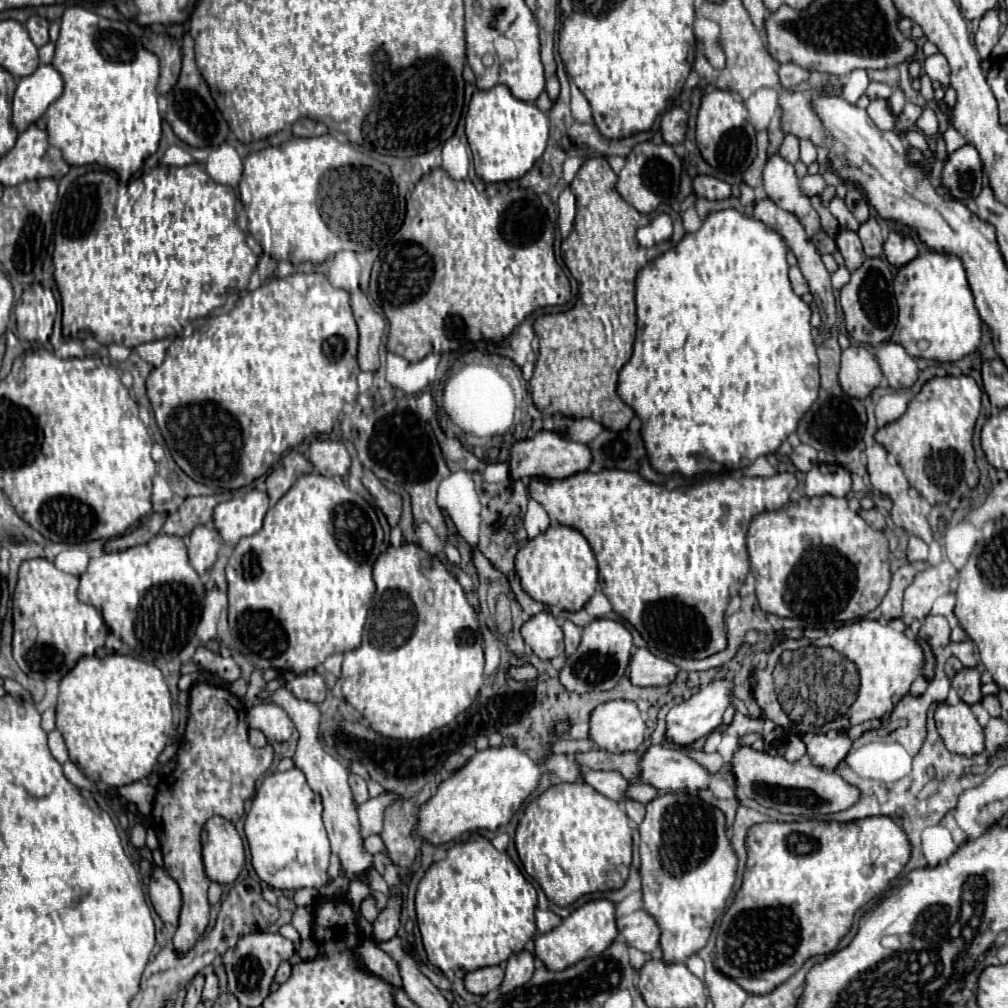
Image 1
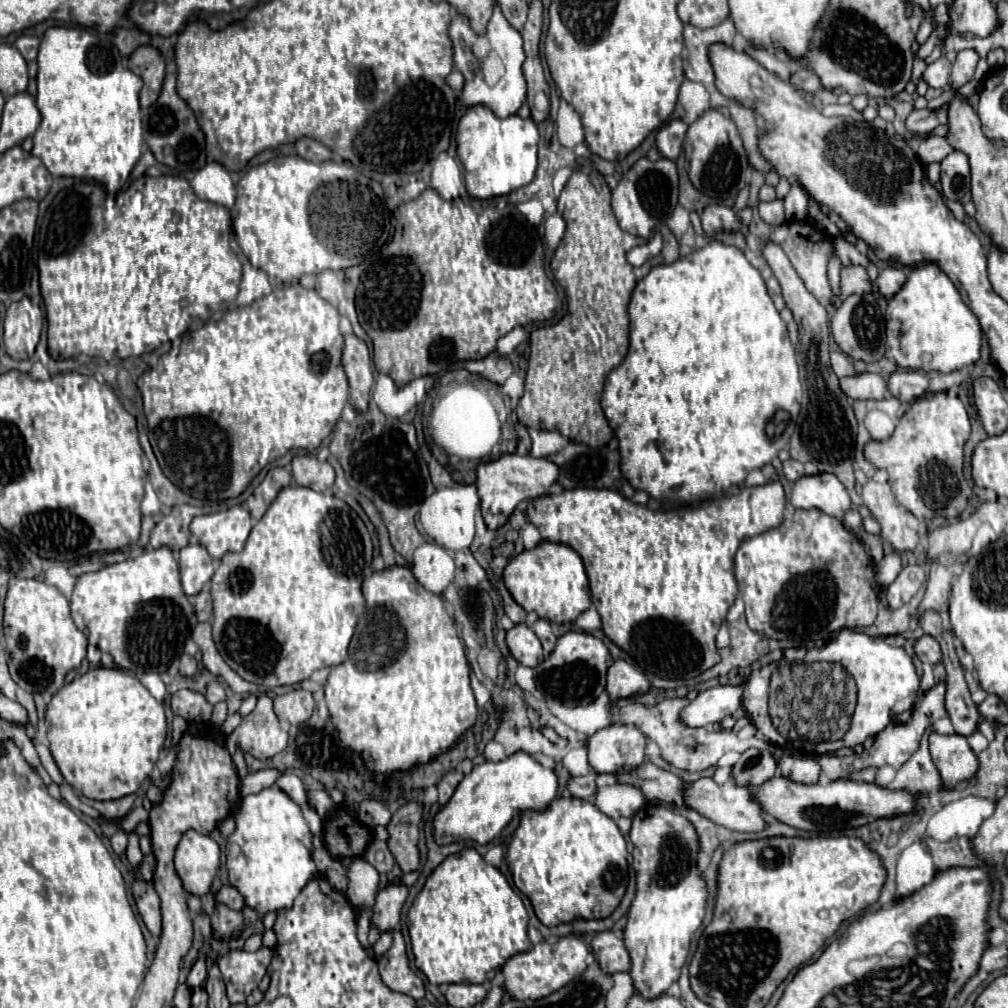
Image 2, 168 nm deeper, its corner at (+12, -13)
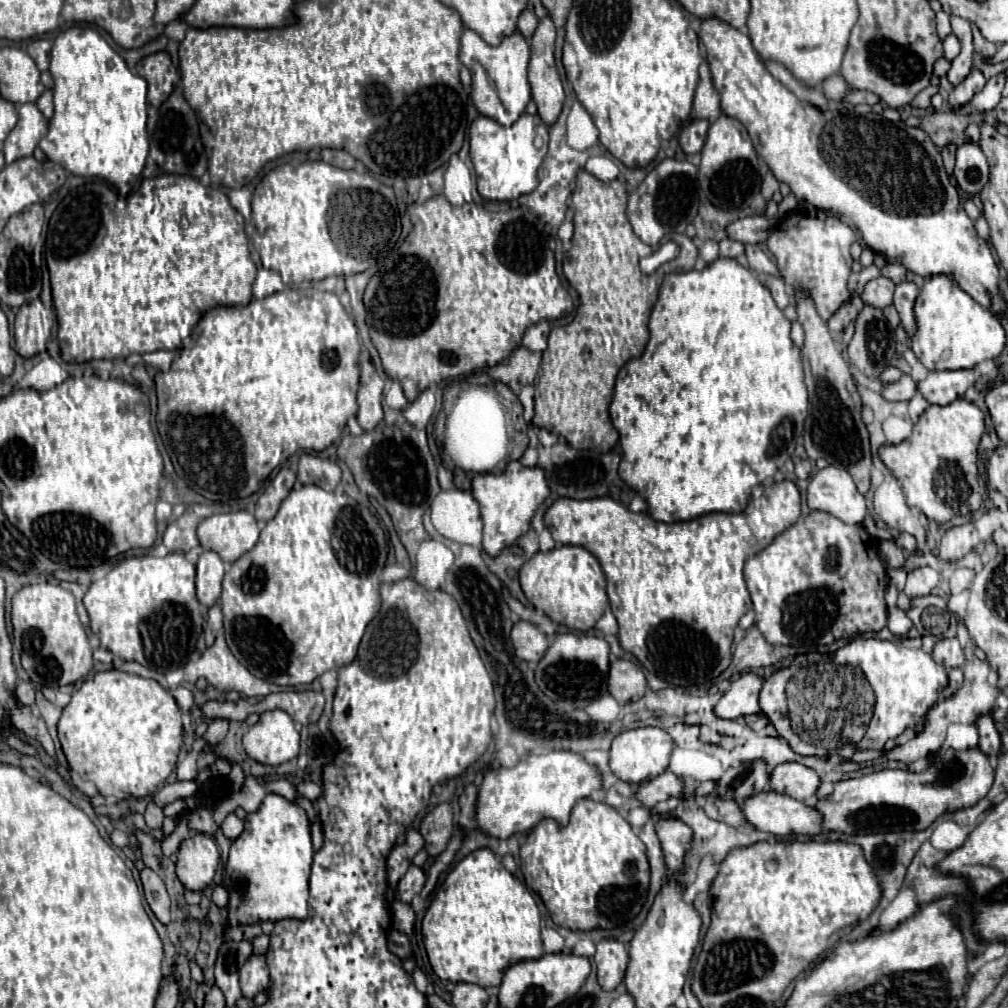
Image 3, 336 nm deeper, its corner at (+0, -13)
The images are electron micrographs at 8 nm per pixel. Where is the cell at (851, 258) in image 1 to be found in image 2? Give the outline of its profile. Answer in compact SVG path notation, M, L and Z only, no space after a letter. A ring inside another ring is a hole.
M843 266L841 268L841 298L851 294L871 292L871 284L863 266Z

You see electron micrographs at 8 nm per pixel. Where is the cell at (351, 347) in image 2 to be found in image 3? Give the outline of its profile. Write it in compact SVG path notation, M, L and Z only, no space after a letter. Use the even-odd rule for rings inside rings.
M371 362L361 364L361 386L357 392L359 412L357 422L363 428L363 432L371 432L381 420L383 420L383 380L377 376Z

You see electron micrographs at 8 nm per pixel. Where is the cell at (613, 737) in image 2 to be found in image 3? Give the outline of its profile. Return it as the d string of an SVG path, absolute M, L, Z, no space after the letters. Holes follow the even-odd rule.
M635 728L635 730L619 734L613 740L609 766L619 780L623 780L627 784L639 784L639 782L651 780L667 770L673 746L675 746L673 738L661 728Z

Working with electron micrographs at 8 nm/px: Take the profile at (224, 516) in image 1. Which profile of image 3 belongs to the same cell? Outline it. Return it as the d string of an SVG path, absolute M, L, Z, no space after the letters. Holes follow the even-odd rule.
M245 510L215 514L199 524L197 538L203 550L213 550L223 558L223 562L231 564L255 546L259 526L255 516Z

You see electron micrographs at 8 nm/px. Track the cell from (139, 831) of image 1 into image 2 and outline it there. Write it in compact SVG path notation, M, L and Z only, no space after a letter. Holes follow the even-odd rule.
M119 830L119 832L115 832L113 836L111 836L111 848L113 848L113 852L115 854L125 854L125 850L127 850L127 834L123 832L123 830Z

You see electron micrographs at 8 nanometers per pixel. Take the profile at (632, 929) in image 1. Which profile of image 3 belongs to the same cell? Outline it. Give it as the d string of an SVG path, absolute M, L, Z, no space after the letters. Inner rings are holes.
M601 940L595 950L595 966L597 966L597 982L605 990L615 990L625 976L625 968L629 962L627 946L617 940Z

